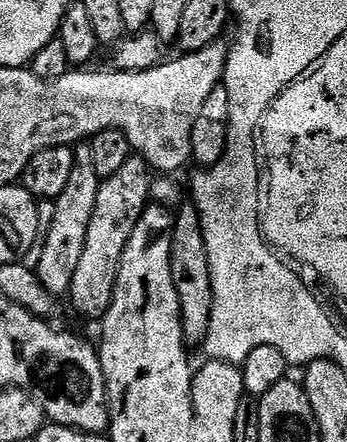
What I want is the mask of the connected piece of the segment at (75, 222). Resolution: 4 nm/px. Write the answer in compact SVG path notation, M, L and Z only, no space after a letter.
M81 144L75 150L75 166L65 190L53 202L51 228L47 228L47 236L40 243L36 255L35 269L43 288L54 296L68 295L71 280L75 277L75 268L79 268L79 260L83 256L83 248L87 248L87 228L91 224L91 215L95 212L95 196L99 196L102 179L95 172L95 164L91 164L91 148Z

